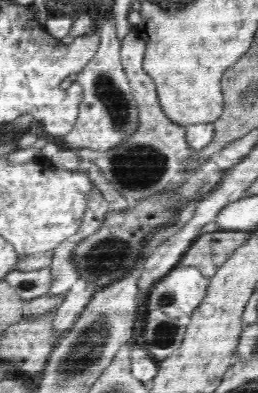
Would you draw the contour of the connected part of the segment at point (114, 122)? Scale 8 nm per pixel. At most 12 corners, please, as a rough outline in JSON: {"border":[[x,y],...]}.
{"border":[[115,18],[76,78],[71,149],[107,151],[139,129]]}

